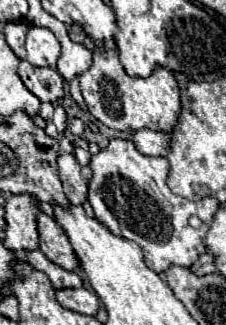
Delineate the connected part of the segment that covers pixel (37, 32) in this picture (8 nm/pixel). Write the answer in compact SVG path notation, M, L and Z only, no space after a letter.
M32 25L26 33L26 61L34 67L56 67L60 57L60 43L54 33L46 27Z

